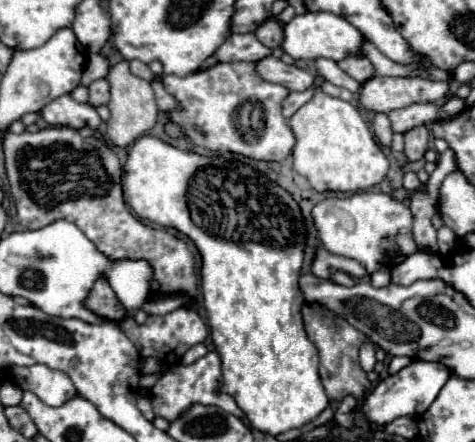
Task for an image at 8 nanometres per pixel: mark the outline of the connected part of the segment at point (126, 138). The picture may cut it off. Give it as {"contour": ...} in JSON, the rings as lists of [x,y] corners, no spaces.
{"contour":[[[120,61],[116,67],[110,69],[110,75],[106,77],[112,89],[112,99],[108,103],[110,107],[110,119],[108,119],[108,139],[116,145],[116,147],[126,147],[132,145],[140,135],[148,133],[154,125],[156,125],[156,117],[158,117],[158,107],[154,101],[154,93],[148,81],[142,81],[140,77],[130,73],[128,61]]]}

